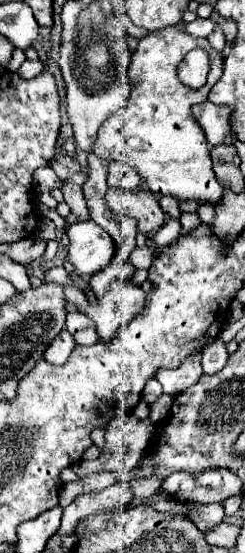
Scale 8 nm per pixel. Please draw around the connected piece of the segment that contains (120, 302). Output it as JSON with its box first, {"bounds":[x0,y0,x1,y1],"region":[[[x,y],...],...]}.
{"bounds":[67,279,145,343],"region":[[[119,279],[111,285],[111,291],[97,303],[87,303],[87,299],[67,299],[79,305],[79,311],[95,319],[99,339],[109,343],[115,339],[121,325],[129,323],[145,307],[145,291],[135,287],[131,279]]]}

